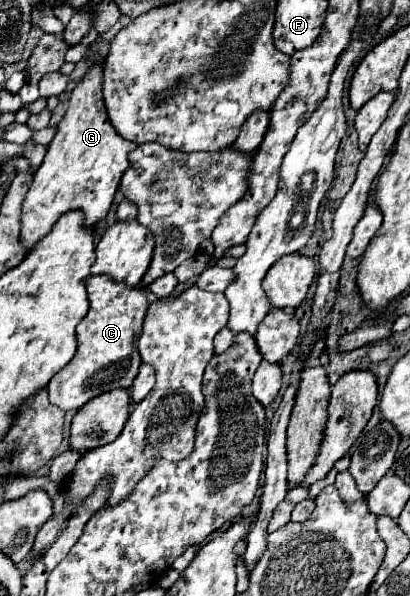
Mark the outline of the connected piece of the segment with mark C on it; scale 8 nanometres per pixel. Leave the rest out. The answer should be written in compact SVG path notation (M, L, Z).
M97 275L89 277L87 293L89 313L77 325L77 353L71 363L63 367L47 385L49 401L63 411L77 411L89 399L105 391L129 389L141 365L137 337L141 337L145 309L149 307L147 293L143 289L129 289L129 285L117 285L117 281L109 281L109 277Z

